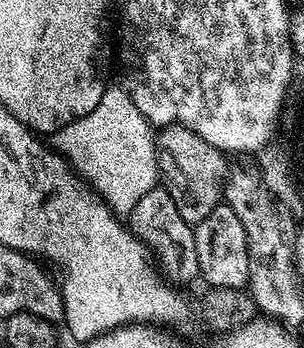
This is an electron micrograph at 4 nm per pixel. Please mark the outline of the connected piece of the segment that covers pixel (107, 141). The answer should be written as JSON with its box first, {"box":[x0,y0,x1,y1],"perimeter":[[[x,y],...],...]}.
{"box":[51,87,159,215],"perimeter":[[[114,87],[106,88],[88,113],[62,125],[52,134],[51,141],[70,170],[114,214],[128,215],[135,203],[143,199],[147,191],[154,189],[159,181],[157,152],[153,149],[154,136],[149,122],[131,103],[125,90]]]}

